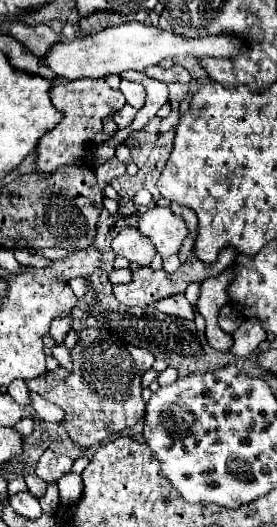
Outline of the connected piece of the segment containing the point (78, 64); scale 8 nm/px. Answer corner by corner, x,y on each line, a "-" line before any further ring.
127,22
127,24
107,28
105,32
97,32
91,36
77,36
71,42
57,42
45,52
45,56
41,58
41,64
51,68
59,78
81,80
81,78
105,78
109,74
121,74
125,70
143,72
147,66
159,64
159,60
167,56
227,58
237,52
243,52
243,48
245,48
245,42
233,36
205,36
205,38
185,40
183,36
177,36
171,30
147,26
141,22

